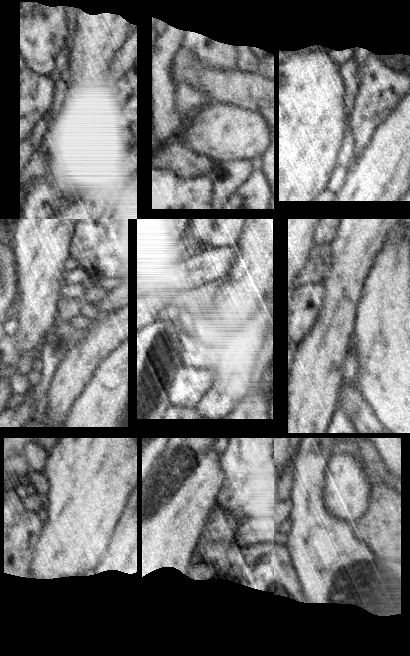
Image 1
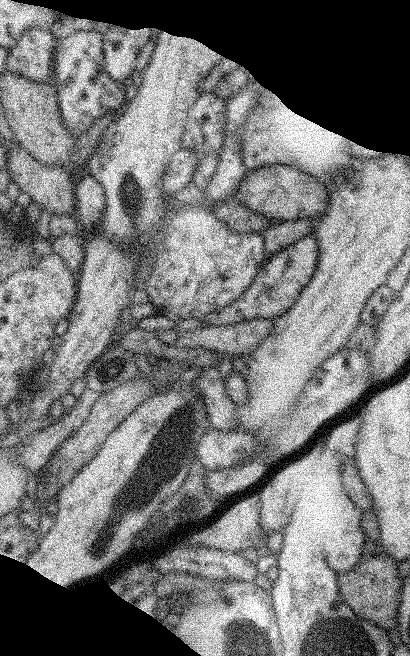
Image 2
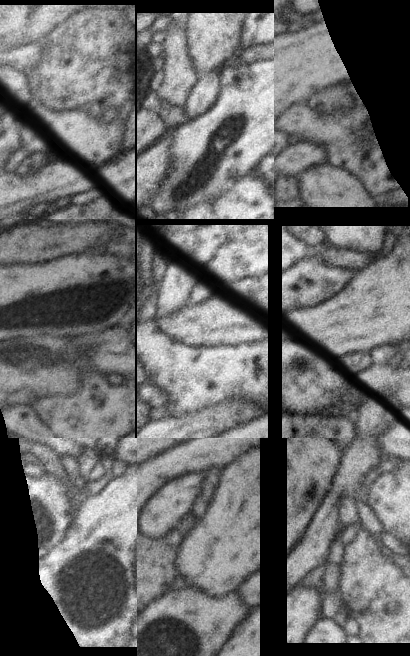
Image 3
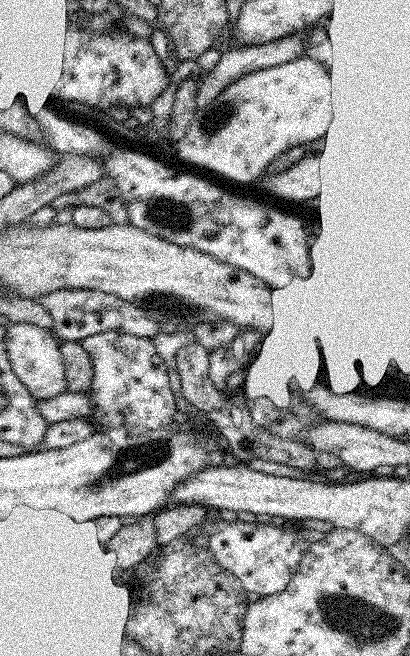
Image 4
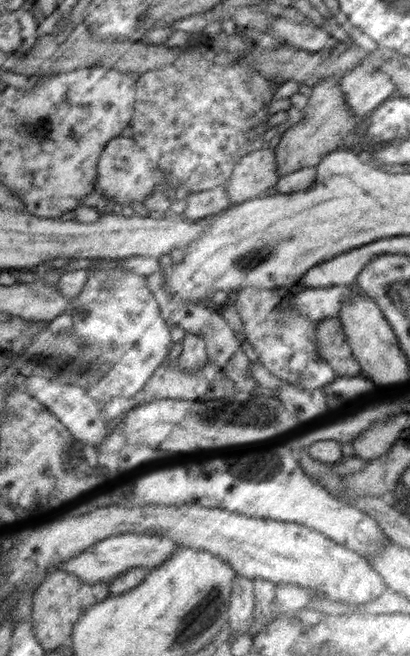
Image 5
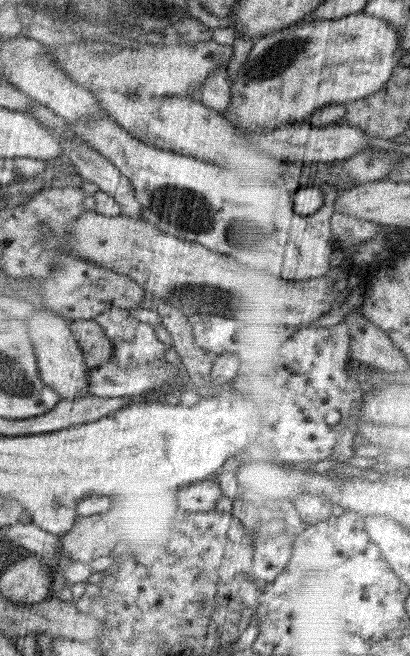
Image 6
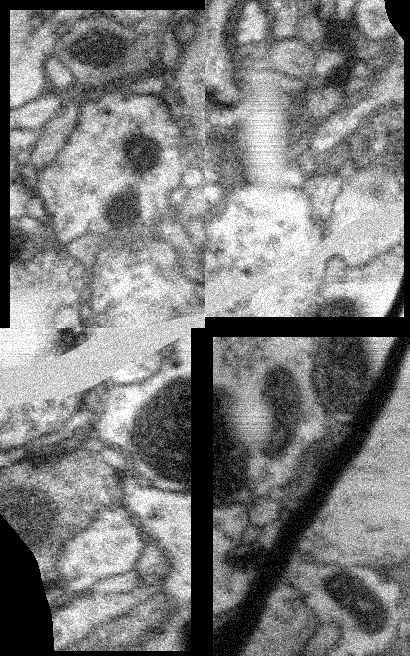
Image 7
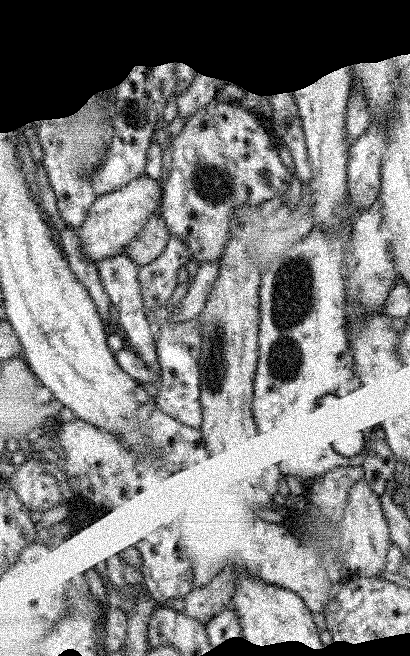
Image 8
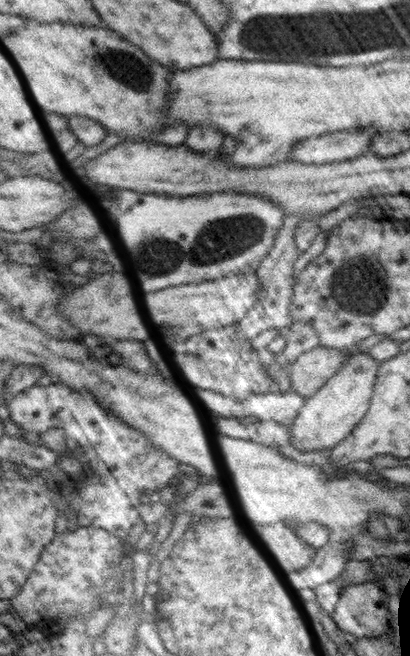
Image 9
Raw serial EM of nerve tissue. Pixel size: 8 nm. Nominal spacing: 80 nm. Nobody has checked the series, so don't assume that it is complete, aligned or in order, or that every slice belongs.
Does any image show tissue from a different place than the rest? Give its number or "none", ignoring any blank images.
7

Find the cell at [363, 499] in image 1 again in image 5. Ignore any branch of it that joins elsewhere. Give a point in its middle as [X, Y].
[110, 556]

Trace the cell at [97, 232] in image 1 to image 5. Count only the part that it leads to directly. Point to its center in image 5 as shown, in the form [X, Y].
[285, 342]

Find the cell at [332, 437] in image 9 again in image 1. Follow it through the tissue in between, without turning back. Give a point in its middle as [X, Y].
[224, 132]

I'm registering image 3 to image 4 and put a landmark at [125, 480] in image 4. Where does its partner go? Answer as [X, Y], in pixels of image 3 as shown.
[200, 152]

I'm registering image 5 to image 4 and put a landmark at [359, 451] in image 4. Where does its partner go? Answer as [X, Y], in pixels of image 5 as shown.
[47, 292]

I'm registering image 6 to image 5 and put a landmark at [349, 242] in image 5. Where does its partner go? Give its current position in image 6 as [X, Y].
[55, 437]

